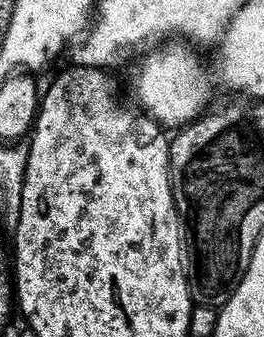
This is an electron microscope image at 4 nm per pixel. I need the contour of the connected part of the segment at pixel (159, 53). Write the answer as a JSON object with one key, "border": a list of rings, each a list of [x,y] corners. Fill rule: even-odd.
{"border":[[[168,41],[155,49],[149,50],[145,54],[148,56],[140,63],[140,76],[136,79],[136,95],[140,98],[141,103],[139,103],[139,106],[147,114],[151,115],[160,124],[161,128],[168,129],[168,127],[172,127],[171,129],[179,129],[184,124],[191,123],[199,115],[204,114],[210,100],[213,98],[213,96],[211,97],[212,79],[208,76],[207,69],[200,64],[199,57],[191,49],[193,50],[187,42]]]}

